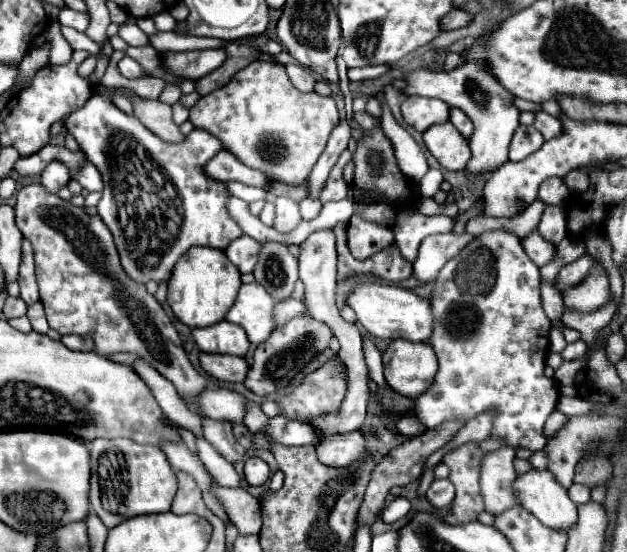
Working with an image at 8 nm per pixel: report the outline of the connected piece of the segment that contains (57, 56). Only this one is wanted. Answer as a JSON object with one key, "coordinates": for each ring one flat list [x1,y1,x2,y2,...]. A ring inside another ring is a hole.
{"coordinates":[[49,29,47,41,51,43,49,63,53,63,53,65,65,65,65,63,71,61,71,53,73,53,73,49,69,47,69,43,65,41,65,37,61,35,59,29]]}

